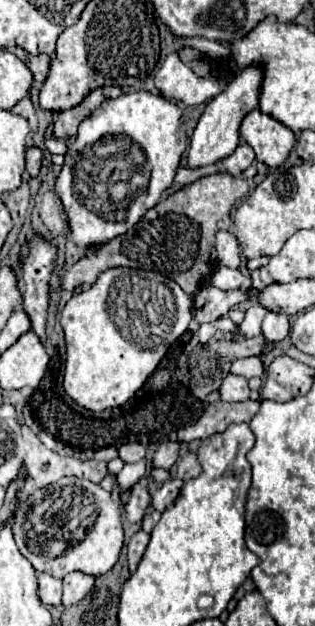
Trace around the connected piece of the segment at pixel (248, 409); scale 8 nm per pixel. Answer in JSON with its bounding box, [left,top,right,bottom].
[179,399,261,443]

